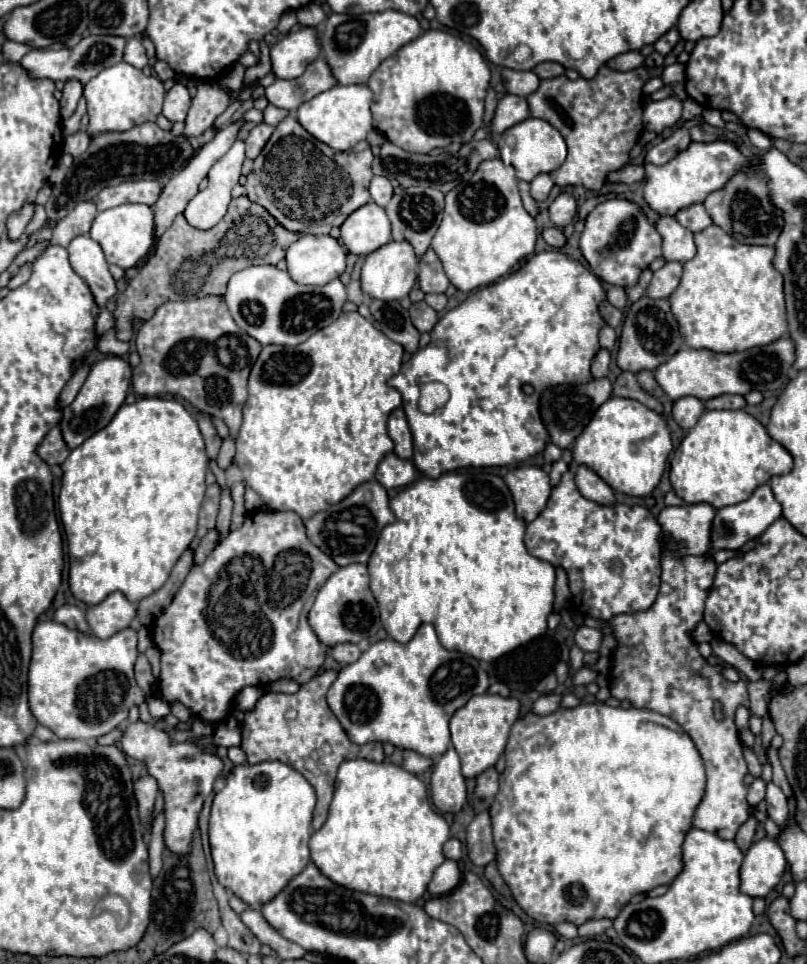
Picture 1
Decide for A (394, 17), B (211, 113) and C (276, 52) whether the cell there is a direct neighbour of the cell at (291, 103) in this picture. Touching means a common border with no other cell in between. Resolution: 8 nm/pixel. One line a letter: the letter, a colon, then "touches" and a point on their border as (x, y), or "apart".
A: touches (329, 69)
B: apart
C: touches (301, 73)

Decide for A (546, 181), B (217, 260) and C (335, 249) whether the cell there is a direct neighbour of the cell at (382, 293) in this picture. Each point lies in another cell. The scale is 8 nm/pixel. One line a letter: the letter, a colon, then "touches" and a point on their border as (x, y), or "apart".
A: apart
B: apart
C: apart

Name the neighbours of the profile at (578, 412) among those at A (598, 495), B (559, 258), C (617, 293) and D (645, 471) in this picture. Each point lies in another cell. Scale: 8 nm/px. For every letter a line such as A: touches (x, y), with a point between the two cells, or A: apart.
A: apart
B: touches (540, 398)
C: apart
D: touches (590, 420)

